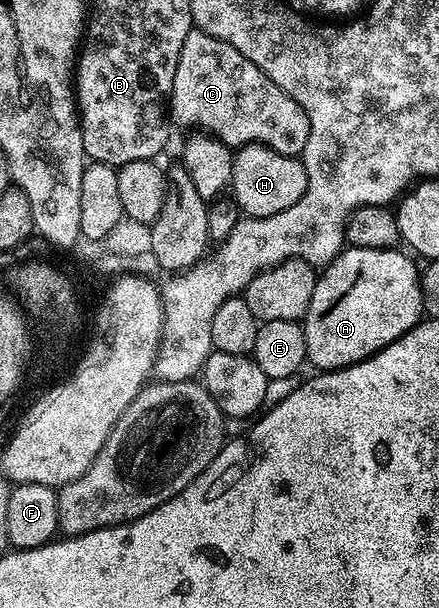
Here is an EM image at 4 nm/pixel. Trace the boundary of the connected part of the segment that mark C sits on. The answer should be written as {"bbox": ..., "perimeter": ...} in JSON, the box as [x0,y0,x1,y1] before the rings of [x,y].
{"bbox":[169,29,309,157],"perimeter":[[[193,29],[189,37],[185,37],[185,45],[181,45],[181,57],[177,61],[177,73],[169,96],[169,119],[179,127],[199,127],[195,129],[232,149],[262,145],[282,155],[299,157],[305,149],[305,141],[309,141],[309,117],[305,117],[305,109],[301,109],[289,93],[273,85],[273,81],[269,81],[249,57],[237,53],[233,45],[209,37],[209,33],[198,29]]]}

